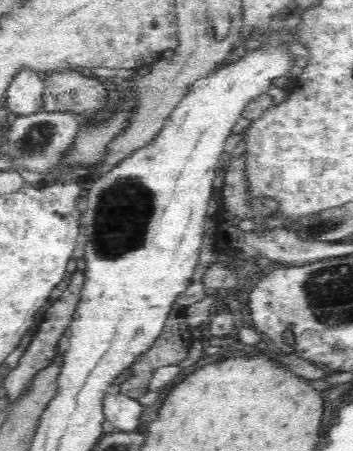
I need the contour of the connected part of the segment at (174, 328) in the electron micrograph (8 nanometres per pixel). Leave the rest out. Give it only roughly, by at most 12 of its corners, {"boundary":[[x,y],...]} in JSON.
{"boundary":[[172,304],[161,334],[115,391],[138,400],[158,368],[187,358],[194,338]]}

